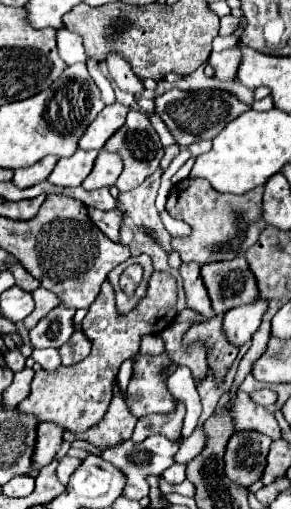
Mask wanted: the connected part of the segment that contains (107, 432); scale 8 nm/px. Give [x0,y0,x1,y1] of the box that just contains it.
[63,386,136,450]

